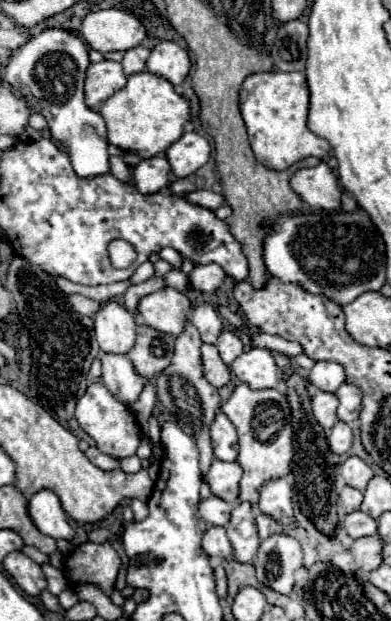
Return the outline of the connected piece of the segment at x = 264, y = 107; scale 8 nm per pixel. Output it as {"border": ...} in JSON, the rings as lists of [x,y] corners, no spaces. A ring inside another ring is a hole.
{"border":[[[265,72],[265,74],[251,74],[241,88],[241,116],[247,126],[249,134],[249,144],[255,152],[255,158],[271,168],[271,170],[287,170],[291,164],[307,158],[307,156],[317,156],[325,158],[331,150],[329,142],[315,136],[307,128],[307,110],[309,110],[309,94],[307,94],[307,78],[303,72]]]}

